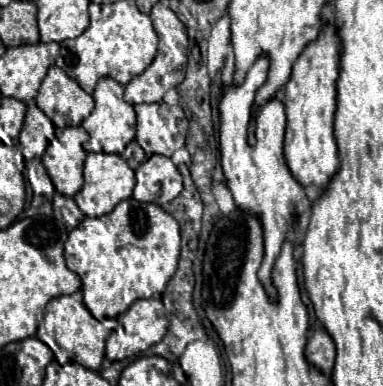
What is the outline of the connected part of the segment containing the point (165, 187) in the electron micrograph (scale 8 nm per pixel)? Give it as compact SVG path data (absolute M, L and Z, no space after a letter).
M154 154L152 158L148 158L138 166L132 196L134 200L166 206L180 192L182 192L182 176L170 158Z

